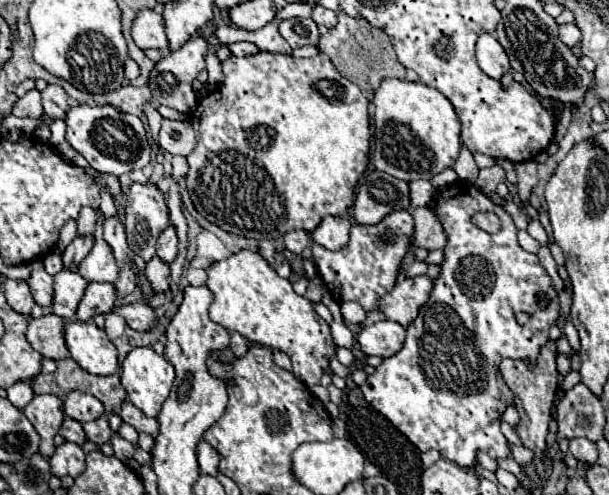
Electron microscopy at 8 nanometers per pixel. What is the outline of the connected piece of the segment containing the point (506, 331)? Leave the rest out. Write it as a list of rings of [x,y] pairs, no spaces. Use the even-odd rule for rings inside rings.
[[[454,182],[448,188],[442,188],[434,202],[430,204],[432,214],[440,220],[446,246],[444,246],[444,262],[440,264],[440,274],[434,278],[434,288],[426,304],[420,308],[418,318],[408,326],[404,348],[384,358],[380,366],[376,366],[374,374],[368,376],[364,386],[360,386],[368,404],[372,404],[382,416],[386,416],[408,440],[422,452],[434,448],[442,454],[442,458],[456,462],[462,468],[474,468],[476,450],[488,452],[492,458],[510,456],[508,440],[500,432],[500,416],[504,408],[512,402],[512,392],[500,376],[498,364],[504,358],[526,358],[530,362],[536,360],[540,346],[548,342],[548,330],[560,316],[558,294],[552,288],[552,280],[546,274],[536,254],[524,252],[518,244],[512,216],[502,208],[490,202],[474,184],[470,182]],[[480,210],[490,210],[500,216],[502,230],[496,234],[488,234],[472,224],[472,216]],[[544,292],[548,298],[548,306],[542,308],[536,302],[536,294]],[[514,312],[530,314],[528,324],[520,326],[514,318]]]

